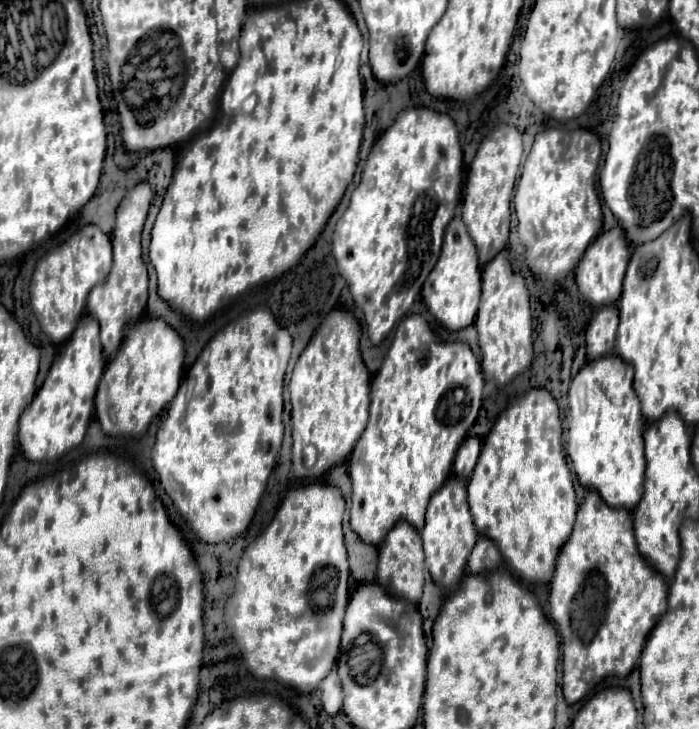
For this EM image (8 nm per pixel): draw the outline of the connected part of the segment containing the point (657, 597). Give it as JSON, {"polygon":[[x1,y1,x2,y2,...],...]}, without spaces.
{"polygon":[[589,492,579,506,571,538,559,552,549,594,551,618,563,640,563,696,569,704,579,702,601,678,627,676,635,668,647,634,667,608,667,588,665,576,637,550,631,512,627,508,609,508,597,492]]}

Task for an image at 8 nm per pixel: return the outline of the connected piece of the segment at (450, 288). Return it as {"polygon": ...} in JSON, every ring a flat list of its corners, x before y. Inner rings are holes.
{"polygon":[[457,216,449,222,439,260,431,274,427,276,423,290,421,290,423,302,427,304,429,312,445,324,449,330,461,330,469,324,473,324,477,308,479,308,479,296,481,296,481,270,479,270,479,256,477,248,463,224,463,220]]}

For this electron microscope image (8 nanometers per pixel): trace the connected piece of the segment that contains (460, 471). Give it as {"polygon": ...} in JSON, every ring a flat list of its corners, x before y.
{"polygon":[[467,436,459,450,457,450,457,456,455,456,455,474,463,480,469,480,471,472,473,472,473,466,479,458,479,452,481,452,481,438,479,436]]}

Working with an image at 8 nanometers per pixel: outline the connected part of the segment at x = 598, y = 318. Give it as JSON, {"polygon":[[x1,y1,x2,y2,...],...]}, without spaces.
{"polygon":[[605,306,597,308,595,316,591,318,585,338,587,338,587,358,595,360,607,356,615,348,615,334,617,334,617,308]]}

